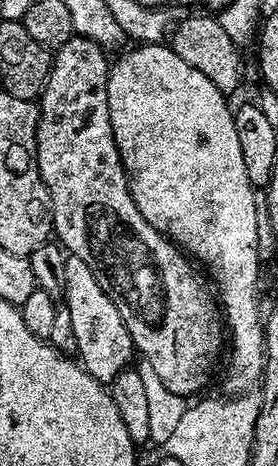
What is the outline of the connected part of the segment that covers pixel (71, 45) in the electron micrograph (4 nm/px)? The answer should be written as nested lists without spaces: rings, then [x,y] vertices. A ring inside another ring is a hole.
[[[74,34],[66,43],[55,49],[52,57],[52,69],[48,75],[48,80],[44,84],[44,91],[38,97],[40,106],[40,121],[38,122],[38,134],[36,135],[36,161],[40,170],[40,177],[46,186],[46,190],[50,194],[50,202],[52,203],[52,226],[54,236],[57,241],[71,255],[82,258],[82,262],[86,262],[86,266],[90,266],[90,270],[94,274],[94,278],[98,278],[98,286],[102,286],[102,290],[106,290],[108,297],[114,302],[114,306],[118,306],[118,314],[122,314],[122,322],[126,322],[126,330],[130,330],[130,338],[132,339],[132,347],[143,358],[143,361],[154,366],[155,373],[162,378],[162,383],[167,389],[172,390],[174,394],[178,394],[185,398],[192,398],[197,395],[196,391],[207,382],[212,376],[212,367],[216,364],[216,359],[220,356],[220,339],[225,339],[226,328],[222,323],[222,308],[218,303],[217,297],[214,295],[213,289],[207,288],[204,285],[205,277],[195,272],[193,261],[177,245],[173,244],[168,237],[163,236],[158,230],[154,230],[154,226],[150,226],[150,222],[146,222],[146,218],[142,218],[142,214],[138,210],[138,206],[134,202],[134,198],[128,189],[128,176],[124,173],[124,166],[120,163],[120,155],[118,154],[118,146],[114,142],[114,134],[110,126],[110,102],[108,101],[108,74],[110,71],[109,53],[104,48],[100,47],[88,37]]]

